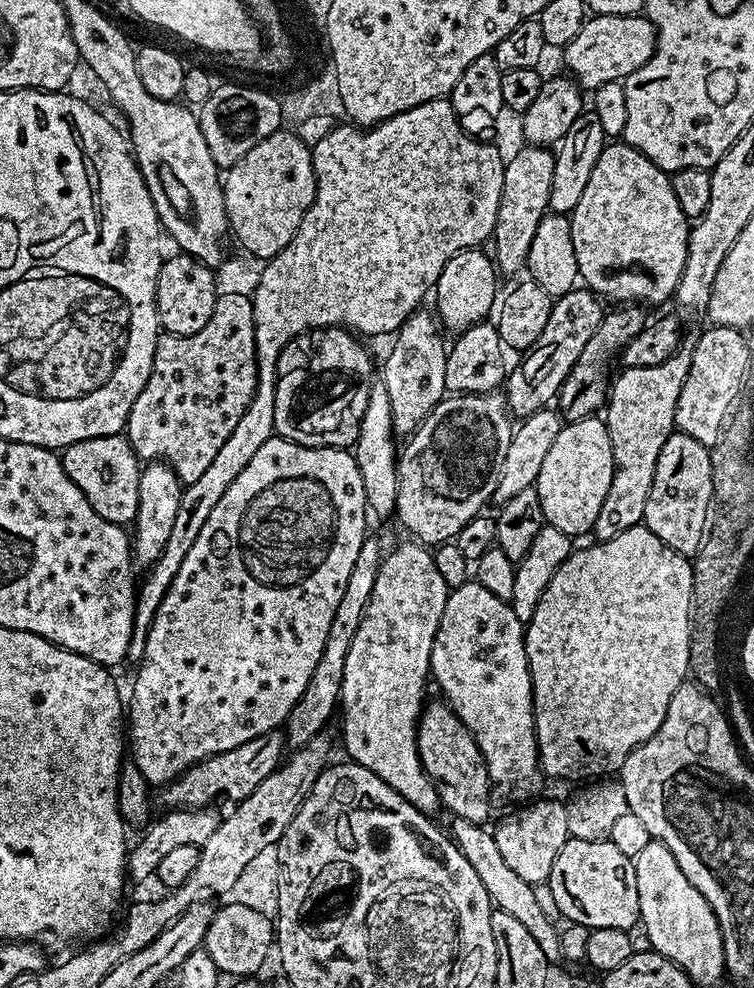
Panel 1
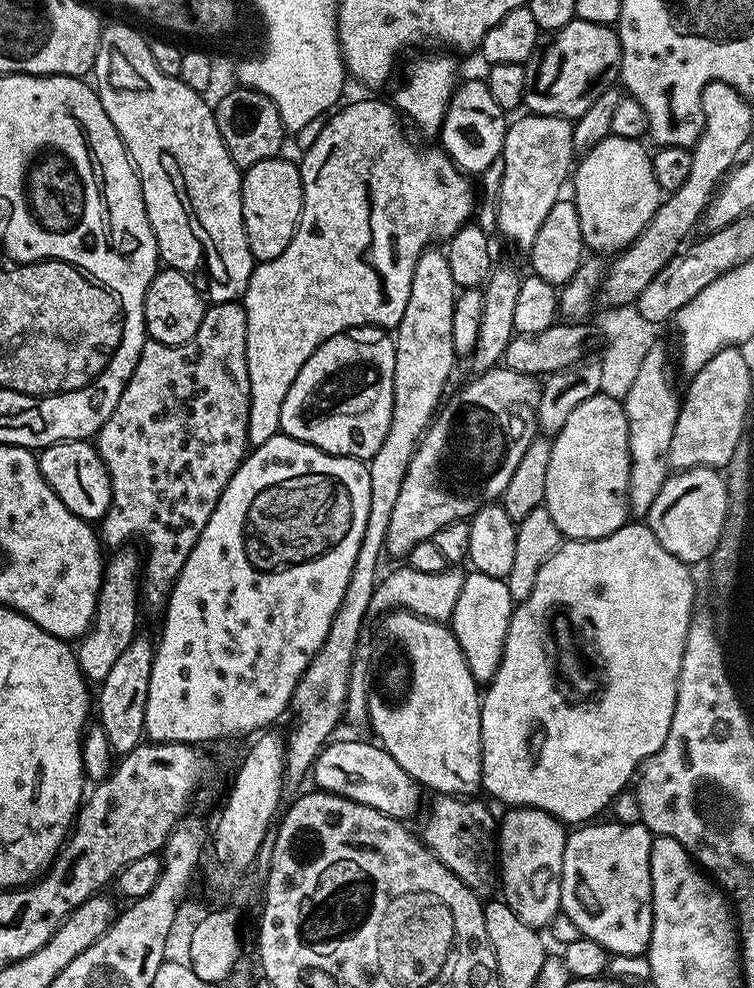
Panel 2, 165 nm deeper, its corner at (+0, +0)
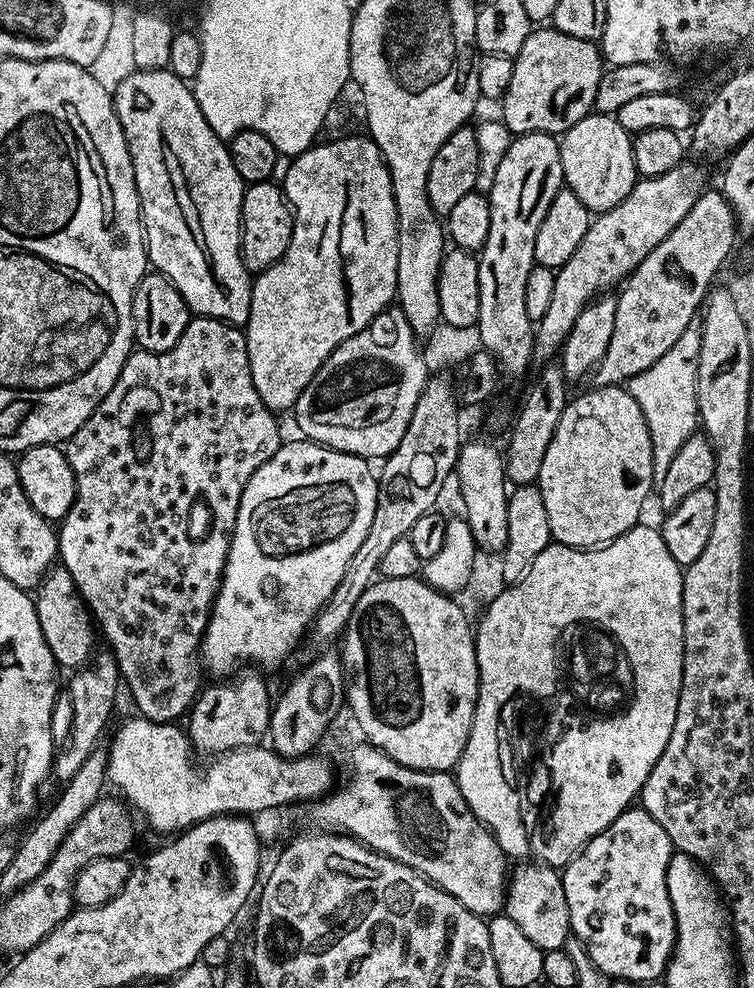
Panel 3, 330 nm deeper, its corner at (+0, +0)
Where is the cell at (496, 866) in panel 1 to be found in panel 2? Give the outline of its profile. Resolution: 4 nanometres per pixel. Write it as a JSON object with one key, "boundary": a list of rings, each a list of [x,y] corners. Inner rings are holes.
{"boundary":[[[333,739],[324,745],[317,756],[310,773],[311,779],[316,779],[315,787],[319,791],[370,806],[395,820],[407,821],[407,816],[414,815],[420,808],[421,785],[410,774],[406,774],[406,770],[402,770],[402,766],[398,766],[398,762],[394,762],[394,758],[390,758],[388,751],[379,743],[371,743]]]}

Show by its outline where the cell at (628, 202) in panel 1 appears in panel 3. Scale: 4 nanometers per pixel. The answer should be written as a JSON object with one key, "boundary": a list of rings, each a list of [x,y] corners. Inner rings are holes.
{"boundary":[[[593,111],[586,118],[574,122],[570,130],[562,133],[559,141],[564,183],[571,192],[578,194],[578,198],[582,198],[582,206],[586,206],[589,213],[599,214],[618,206],[618,202],[622,202],[622,198],[626,198],[626,194],[630,194],[636,185],[638,177],[634,166],[632,136],[618,123],[615,115]]]}

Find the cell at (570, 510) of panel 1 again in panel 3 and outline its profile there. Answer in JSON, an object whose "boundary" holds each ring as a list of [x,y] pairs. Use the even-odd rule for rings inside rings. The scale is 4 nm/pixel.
{"boundary":[[[592,386],[589,392],[584,392],[581,396],[573,395],[562,410],[562,418],[558,418],[558,430],[554,430],[554,438],[550,438],[550,447],[546,449],[546,458],[542,458],[542,470],[538,481],[542,502],[546,502],[546,518],[550,518],[553,541],[558,544],[569,544],[571,548],[595,548],[603,546],[609,540],[618,538],[623,532],[629,532],[630,529],[635,528],[638,510],[642,510],[642,502],[646,502],[646,498],[653,495],[653,474],[654,454],[651,452],[650,430],[647,428],[646,418],[643,417],[638,402],[628,393],[627,387]]]}

